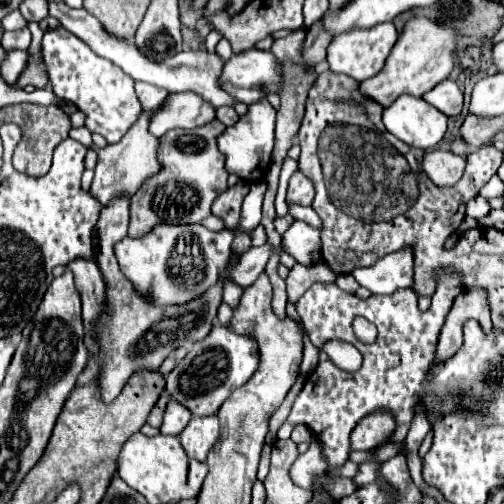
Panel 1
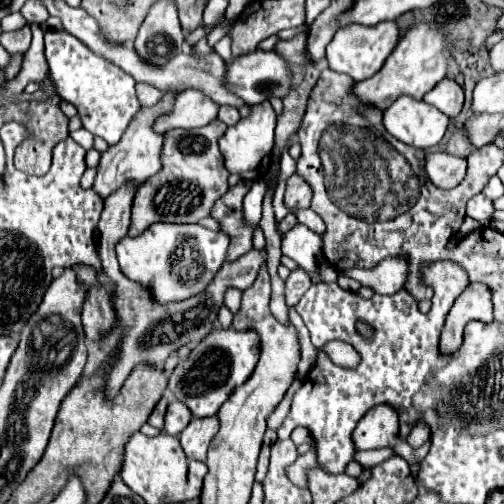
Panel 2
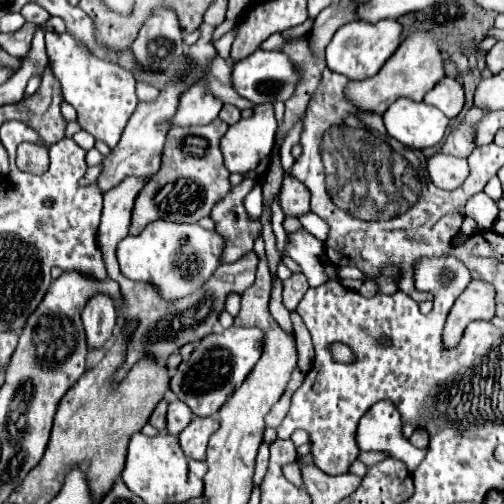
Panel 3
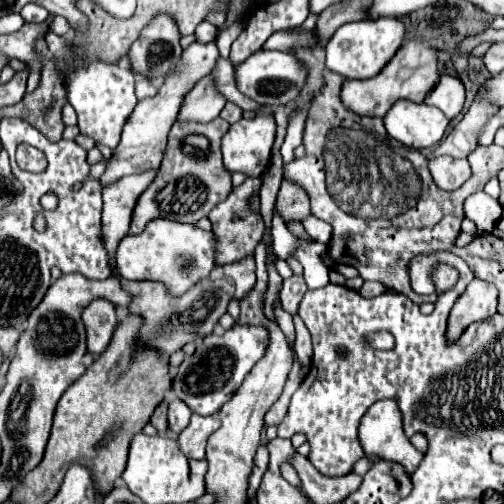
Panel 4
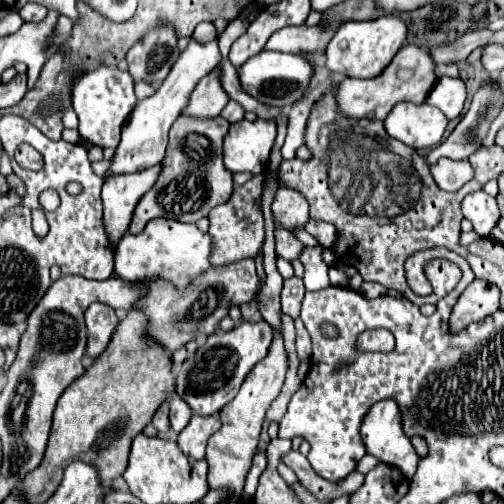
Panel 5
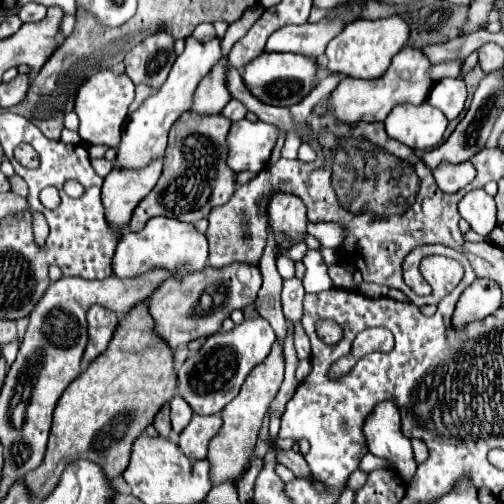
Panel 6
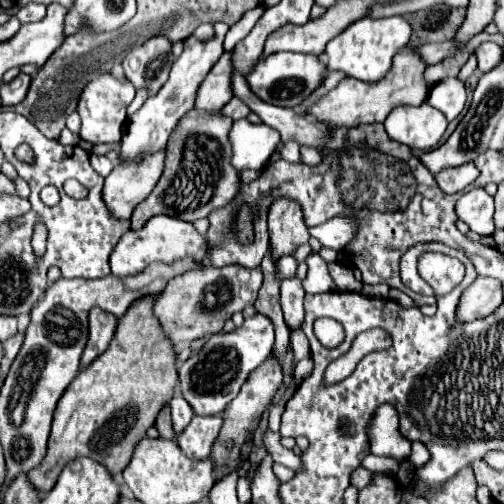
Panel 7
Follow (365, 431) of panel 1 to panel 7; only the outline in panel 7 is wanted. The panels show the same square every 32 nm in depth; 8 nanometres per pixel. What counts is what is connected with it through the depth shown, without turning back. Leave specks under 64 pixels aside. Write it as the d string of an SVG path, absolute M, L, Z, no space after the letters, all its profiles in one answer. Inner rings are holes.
M382 404L370 422L370 452L400 460L400 482L410 484L414 466L410 464L410 444L398 432L398 416L390 404Z

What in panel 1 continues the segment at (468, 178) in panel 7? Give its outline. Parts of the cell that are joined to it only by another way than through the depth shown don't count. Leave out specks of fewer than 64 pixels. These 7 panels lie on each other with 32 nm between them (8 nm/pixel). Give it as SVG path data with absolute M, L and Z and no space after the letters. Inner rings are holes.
M434 150L424 154L422 168L436 186L454 186L464 174L466 158L448 150Z

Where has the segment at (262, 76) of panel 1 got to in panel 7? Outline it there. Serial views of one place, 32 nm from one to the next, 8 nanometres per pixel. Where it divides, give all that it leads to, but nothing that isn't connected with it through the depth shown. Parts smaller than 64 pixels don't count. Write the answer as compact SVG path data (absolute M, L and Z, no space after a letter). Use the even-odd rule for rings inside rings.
M278 52L266 58L260 58L252 72L246 76L252 92L268 104L294 108L300 106L324 80L326 66L320 62L318 56L312 54L294 54L294 52Z

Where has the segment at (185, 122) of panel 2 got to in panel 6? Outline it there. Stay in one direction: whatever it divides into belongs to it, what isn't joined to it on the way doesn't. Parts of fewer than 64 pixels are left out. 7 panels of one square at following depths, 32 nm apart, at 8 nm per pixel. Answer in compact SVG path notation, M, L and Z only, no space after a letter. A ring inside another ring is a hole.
M224 56L210 72L208 76L198 84L194 94L192 112L198 114L220 114L222 108L230 102L230 92L224 84L224 72L228 72L228 58Z

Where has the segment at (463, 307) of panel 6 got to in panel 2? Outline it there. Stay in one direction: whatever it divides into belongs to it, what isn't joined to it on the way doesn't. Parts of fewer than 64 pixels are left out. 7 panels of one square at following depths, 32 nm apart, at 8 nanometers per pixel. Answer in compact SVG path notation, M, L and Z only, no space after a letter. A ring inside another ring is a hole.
M472 282L456 298L452 310L446 316L446 324L440 338L440 350L444 354L454 352L462 344L462 330L470 320L487 323L492 320L492 292L486 284Z

